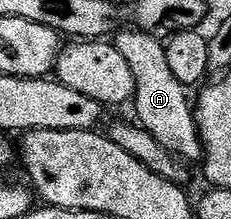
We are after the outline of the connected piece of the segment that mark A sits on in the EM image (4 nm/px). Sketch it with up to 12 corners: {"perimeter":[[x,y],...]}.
{"perimeter":[[133,26],[112,43],[134,79],[137,123],[201,161],[196,112],[165,43]]}

